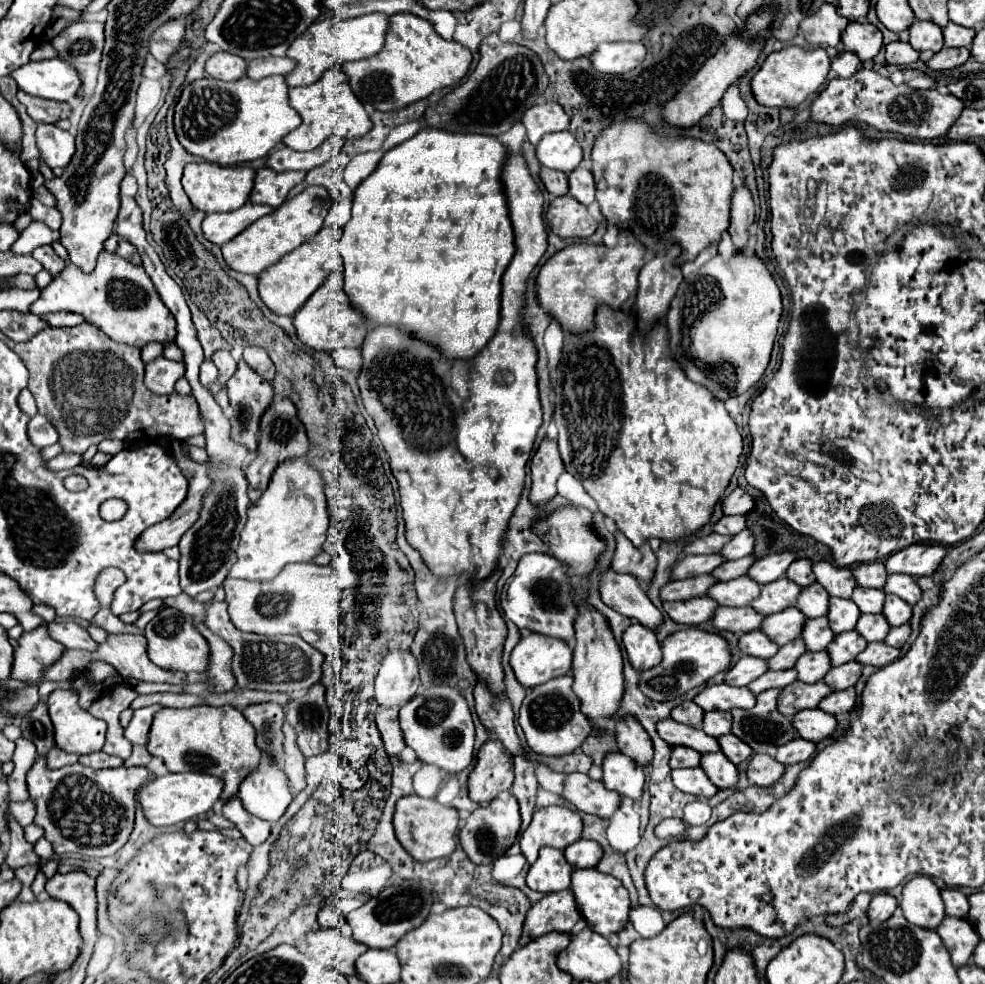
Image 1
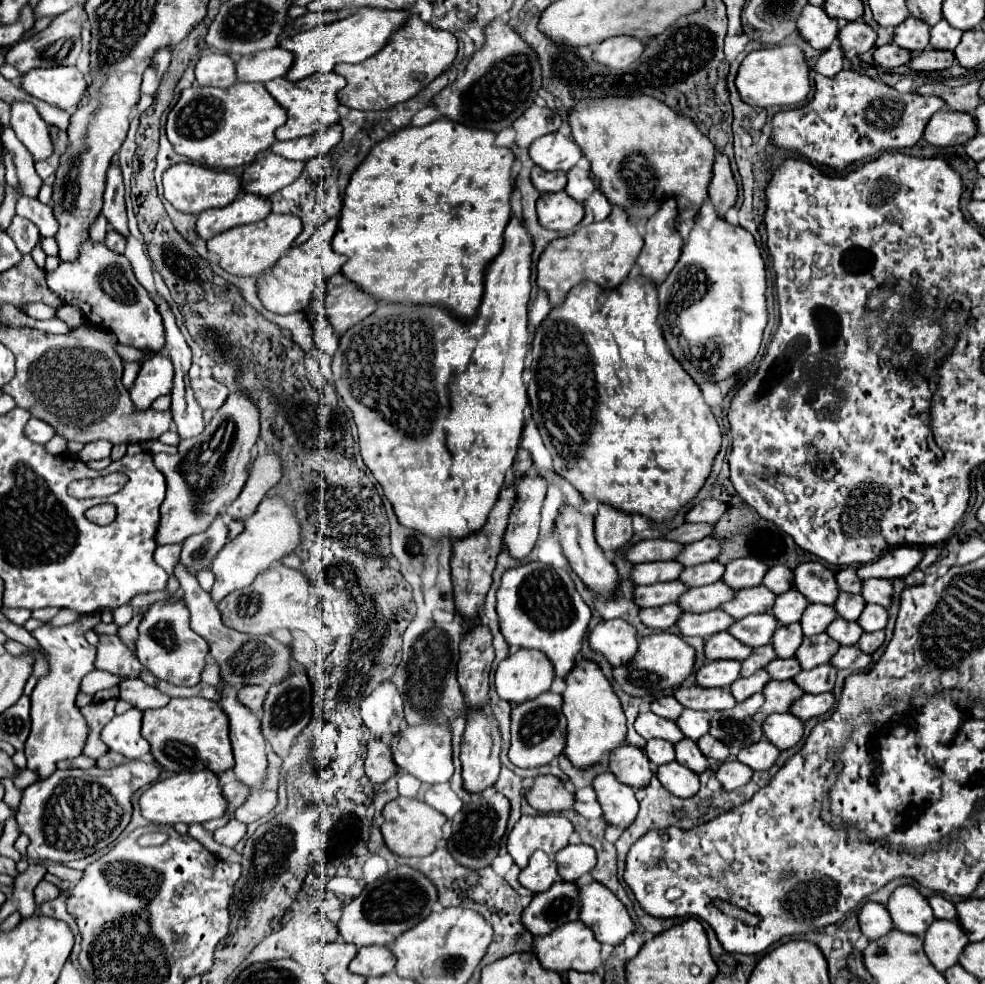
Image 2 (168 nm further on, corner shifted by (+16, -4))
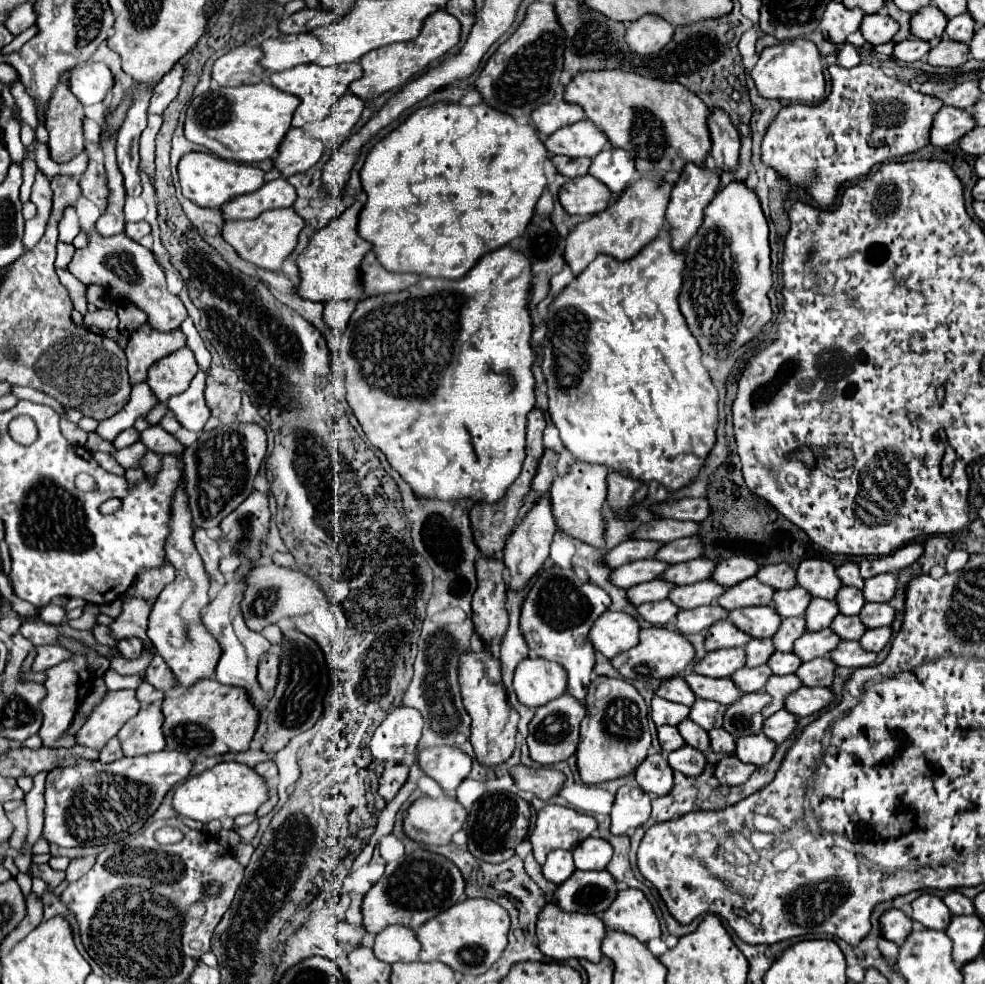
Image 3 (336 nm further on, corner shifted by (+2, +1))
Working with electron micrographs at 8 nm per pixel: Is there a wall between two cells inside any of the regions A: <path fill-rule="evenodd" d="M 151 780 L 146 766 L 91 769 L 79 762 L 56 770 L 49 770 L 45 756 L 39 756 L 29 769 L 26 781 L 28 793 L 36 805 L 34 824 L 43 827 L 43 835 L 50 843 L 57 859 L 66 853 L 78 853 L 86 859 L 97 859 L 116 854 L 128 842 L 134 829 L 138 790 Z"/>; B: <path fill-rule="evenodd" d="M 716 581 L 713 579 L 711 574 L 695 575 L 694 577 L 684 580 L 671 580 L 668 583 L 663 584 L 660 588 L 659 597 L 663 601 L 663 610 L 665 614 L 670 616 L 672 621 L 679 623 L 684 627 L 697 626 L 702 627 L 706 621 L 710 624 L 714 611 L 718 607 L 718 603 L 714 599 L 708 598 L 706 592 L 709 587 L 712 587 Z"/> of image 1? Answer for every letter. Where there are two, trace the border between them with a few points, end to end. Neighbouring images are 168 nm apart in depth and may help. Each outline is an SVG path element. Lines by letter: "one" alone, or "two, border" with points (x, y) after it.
A: one
B: two, border (705, 595), (684, 600), (665, 600), (663, 602)

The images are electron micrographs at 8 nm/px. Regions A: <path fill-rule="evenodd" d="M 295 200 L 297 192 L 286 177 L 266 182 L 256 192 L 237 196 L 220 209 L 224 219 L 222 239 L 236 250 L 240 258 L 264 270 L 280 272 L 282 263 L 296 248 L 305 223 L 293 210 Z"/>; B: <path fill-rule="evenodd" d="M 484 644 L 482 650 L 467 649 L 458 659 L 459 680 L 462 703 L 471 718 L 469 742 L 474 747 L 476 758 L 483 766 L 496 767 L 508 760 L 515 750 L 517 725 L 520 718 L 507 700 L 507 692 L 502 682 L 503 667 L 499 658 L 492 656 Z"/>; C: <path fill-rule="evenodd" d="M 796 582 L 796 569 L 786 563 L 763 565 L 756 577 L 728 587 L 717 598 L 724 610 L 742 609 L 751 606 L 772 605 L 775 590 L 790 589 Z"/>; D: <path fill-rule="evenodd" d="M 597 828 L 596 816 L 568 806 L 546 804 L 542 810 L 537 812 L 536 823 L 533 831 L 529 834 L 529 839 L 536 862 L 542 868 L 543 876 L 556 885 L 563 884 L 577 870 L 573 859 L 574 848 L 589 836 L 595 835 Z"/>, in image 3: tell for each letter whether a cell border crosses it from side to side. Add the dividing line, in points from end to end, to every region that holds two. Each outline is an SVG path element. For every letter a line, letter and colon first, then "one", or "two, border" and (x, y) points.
A: two, border (292, 207), (267, 209), (251, 219), (224, 221)
B: one
C: two, border (754, 577), (765, 583), (775, 589)
D: two, border (572, 851), (562, 848), (553, 849), (546, 856), (545, 862), (541, 867)

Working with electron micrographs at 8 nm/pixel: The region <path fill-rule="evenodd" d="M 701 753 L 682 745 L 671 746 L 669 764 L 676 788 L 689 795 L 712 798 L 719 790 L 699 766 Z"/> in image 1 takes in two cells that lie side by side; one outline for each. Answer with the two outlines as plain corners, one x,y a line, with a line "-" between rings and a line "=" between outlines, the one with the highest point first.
682,745
671,746
669,764
671,770
681,767
699,766
701,753
695,749
684,747
=
700,766
673,769
671,776
676,788
689,795
712,798
719,790

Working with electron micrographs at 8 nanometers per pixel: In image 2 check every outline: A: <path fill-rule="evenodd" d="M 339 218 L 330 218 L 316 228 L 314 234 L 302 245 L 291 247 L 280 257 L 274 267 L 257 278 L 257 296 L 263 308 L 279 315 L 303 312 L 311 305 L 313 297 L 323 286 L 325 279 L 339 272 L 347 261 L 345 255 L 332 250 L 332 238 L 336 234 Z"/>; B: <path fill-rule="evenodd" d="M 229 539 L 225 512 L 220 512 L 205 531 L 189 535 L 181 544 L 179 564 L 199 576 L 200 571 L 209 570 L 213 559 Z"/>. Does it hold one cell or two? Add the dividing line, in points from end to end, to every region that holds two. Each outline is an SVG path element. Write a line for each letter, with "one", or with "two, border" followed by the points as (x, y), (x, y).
A: one
B: one

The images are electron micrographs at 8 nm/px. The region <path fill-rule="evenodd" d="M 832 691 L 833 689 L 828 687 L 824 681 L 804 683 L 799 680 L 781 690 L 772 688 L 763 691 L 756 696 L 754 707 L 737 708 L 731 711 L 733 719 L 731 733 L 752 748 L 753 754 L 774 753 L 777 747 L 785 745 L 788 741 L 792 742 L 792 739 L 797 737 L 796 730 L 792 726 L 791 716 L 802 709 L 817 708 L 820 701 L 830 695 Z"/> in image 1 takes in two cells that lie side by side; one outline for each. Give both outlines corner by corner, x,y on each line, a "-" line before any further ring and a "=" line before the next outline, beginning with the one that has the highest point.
796,680
780,690
777,699
777,710
784,716
793,716
802,709
815,709
820,701
832,693
824,681
804,683
=
775,688
768,689
756,696
754,707
737,708
731,711
733,719
731,733
752,748
753,754
774,753
777,747
785,745
788,741
792,742
792,739
797,737
796,730
792,726
791,716
784,716
777,710
779,693
780,690

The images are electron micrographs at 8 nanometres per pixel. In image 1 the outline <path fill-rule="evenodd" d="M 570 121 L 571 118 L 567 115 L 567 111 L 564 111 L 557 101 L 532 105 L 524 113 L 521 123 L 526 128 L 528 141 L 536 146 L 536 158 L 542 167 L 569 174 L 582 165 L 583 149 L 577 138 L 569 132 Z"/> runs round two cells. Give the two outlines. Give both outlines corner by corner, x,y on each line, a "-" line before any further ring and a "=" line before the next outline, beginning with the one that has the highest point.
557,101
532,105
521,119
526,128
527,139
534,146
551,133
569,130
571,118
=
569,130
544,136
535,148
542,167
567,174
581,166
584,159
580,142

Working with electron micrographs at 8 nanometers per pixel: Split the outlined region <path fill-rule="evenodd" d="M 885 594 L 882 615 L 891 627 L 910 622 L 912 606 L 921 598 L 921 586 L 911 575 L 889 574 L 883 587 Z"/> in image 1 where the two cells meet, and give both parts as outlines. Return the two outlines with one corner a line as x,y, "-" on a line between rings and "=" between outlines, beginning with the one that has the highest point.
889,574
883,587
884,594
891,594
902,599
908,605
915,605
921,598
921,586
911,575
=
885,594
882,615
891,627
900,627
910,622
912,617
912,606
897,598
895,595

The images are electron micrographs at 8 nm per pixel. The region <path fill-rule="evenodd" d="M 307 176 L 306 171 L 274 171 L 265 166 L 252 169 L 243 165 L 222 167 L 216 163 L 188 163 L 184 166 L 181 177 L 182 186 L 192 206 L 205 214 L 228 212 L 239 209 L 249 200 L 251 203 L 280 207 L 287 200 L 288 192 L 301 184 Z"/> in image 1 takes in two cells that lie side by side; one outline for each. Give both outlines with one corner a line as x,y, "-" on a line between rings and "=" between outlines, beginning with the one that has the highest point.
188,163
184,166
181,177
182,186
192,206
205,214
228,212
239,209
249,200
255,184
256,170
238,165
222,167
216,163
=
265,166
256,170
255,184
249,201
269,207
280,207
287,200
288,192
301,184
307,176
306,171
274,171

